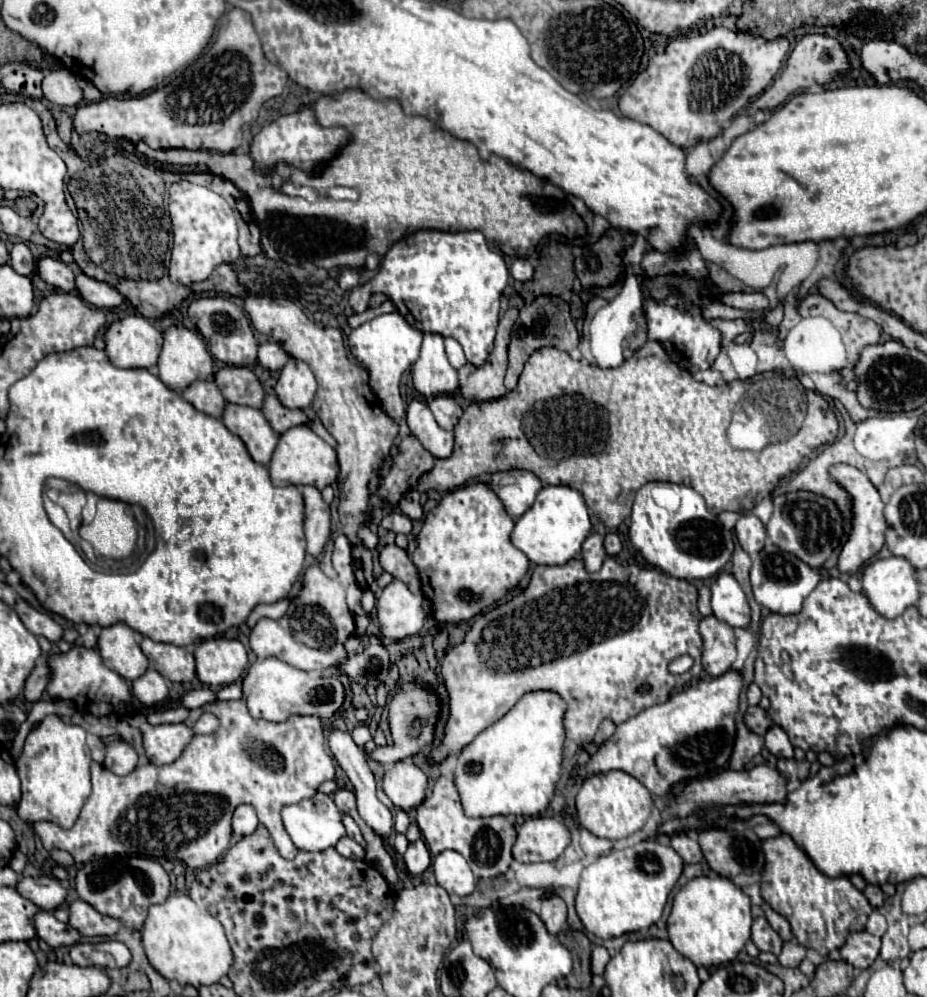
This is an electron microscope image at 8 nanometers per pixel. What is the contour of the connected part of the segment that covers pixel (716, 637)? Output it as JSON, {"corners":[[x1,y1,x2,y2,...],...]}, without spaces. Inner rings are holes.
{"corners":[[714,615,706,617,700,623,700,635,704,639,702,661,710,675,718,677,730,669,736,659,736,637,734,629,724,621,718,621]]}

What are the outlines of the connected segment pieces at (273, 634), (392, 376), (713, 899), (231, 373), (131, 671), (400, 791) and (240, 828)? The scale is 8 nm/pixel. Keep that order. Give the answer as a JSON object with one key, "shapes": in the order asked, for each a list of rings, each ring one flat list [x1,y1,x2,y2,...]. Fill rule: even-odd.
{"shapes":[[[344,535,336,537,334,569,338,577,328,579,318,565,310,565,302,577,302,589,290,601,286,615,278,621,260,619,254,625,250,633,250,647,258,659,276,657,304,671,328,669,348,659,344,643,354,633,354,615,346,605,346,589,354,581,354,569,352,569,352,549],[322,629,324,629,324,649,322,649]],[[394,311,388,315,380,315,372,321,362,323,358,329,350,331,348,337,348,347,354,359,368,369,370,375,370,387,376,393,382,409,394,419,400,421,404,417,404,403,400,399,400,377,406,369,414,365,420,353,420,343,422,343,422,333,406,323,406,319]],[[696,877,688,881,676,893,668,917,668,935,674,949,694,965,704,967,718,967,722,963,734,961,750,941,750,927,750,897,724,877]],[[224,367,224,369,216,371,214,381,220,387,220,391,228,403,262,409,266,393,250,369,246,369,246,367]],[[116,623,102,629,98,637,98,653,104,665,116,671,126,681,136,681,148,669,148,657,142,653,136,631,126,623]],[[398,761,388,767,382,787,396,807,410,813,426,799,428,777,412,761]],[[240,805,240,807,234,811,234,821,232,821,232,831,234,831,234,835,240,839,240,837,246,837,246,835,254,833,254,829,258,829,256,811,254,811,250,805]]]}

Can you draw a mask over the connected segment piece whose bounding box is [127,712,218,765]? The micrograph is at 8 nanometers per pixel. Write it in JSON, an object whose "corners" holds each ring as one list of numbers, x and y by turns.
{"corners":[[139,712,131,714,127,720,130,725,134,722,144,735,146,757,154,765,174,763,196,735,212,733,218,727,218,719,212,715,202,715,192,727,188,727,186,723,168,723,152,727,148,725,146,716]]}

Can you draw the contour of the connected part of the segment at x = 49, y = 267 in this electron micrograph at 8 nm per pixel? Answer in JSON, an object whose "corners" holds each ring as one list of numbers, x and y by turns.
{"corners":[[42,257,40,263,38,263,38,275,46,283,50,283,50,285,62,289,62,291,68,291,68,293,76,291,76,275,74,275,72,267,62,263,60,259]]}

